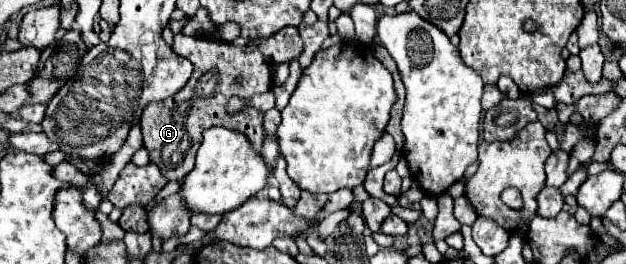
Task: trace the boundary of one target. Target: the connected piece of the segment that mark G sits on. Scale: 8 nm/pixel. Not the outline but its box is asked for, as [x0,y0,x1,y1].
[140,34,272,180]

